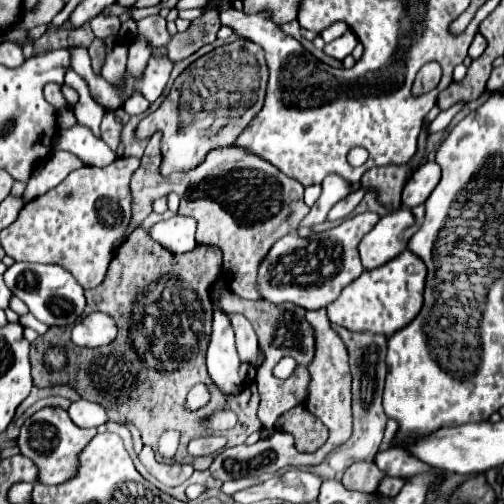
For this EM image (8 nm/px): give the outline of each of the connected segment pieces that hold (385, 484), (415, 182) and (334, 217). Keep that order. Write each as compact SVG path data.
M388 477L388 479L384 479L384 481L380 483L378 493L382 493L384 497L396 497L402 487L404 487L404 481L406 481L406 479L400 479L400 477Z
M426 161L420 165L412 177L408 179L404 191L402 191L402 203L404 207L416 207L422 205L428 195L434 191L434 187L440 181L440 167L436 161Z
M356 191L356 193L348 195L346 199L338 201L338 203L332 207L332 211L328 213L328 221L338 221L338 219L348 217L348 215L352 213L352 209L356 209L356 205L360 203L360 199L362 199L362 191Z

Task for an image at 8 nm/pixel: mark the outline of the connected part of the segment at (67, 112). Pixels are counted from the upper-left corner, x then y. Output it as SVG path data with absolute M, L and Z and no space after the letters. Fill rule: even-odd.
M70 108L62 109L57 117L58 125L62 129L68 129L77 123L77 119Z

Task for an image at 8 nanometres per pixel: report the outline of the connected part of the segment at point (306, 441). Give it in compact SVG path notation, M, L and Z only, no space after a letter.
M294 407L284 413L278 423L278 429L284 429L296 437L296 449L300 453L314 453L328 439L328 429L304 407Z

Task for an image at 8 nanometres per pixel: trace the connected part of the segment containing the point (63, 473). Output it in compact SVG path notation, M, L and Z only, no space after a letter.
M46 407L26 419L22 425L20 437L18 437L18 447L20 453L38 465L38 481L42 485L62 485L64 481L70 481L78 473L78 455L82 453L84 445L92 441L96 435L96 429L82 429L72 423L68 413L64 409L54 409Z

